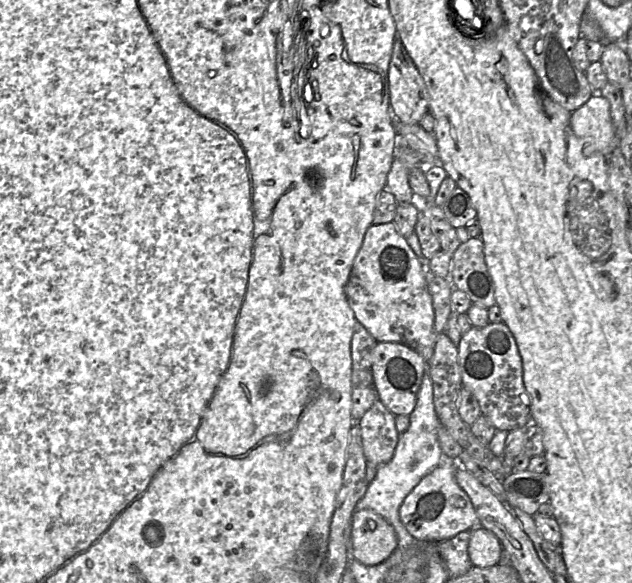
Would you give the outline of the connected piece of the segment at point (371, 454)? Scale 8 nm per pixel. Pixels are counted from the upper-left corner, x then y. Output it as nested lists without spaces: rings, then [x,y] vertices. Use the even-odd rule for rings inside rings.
[[[377,398],[358,423],[366,462],[380,466],[390,461],[399,436],[395,415]]]

